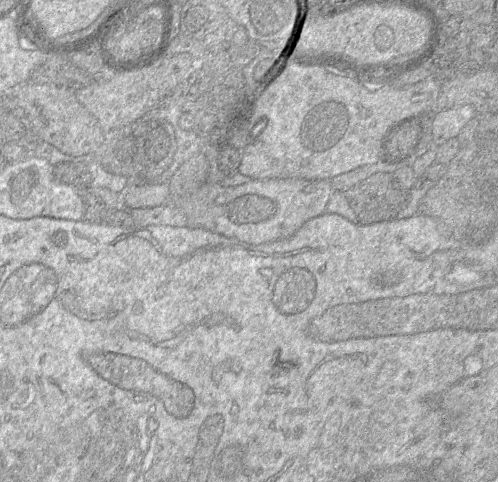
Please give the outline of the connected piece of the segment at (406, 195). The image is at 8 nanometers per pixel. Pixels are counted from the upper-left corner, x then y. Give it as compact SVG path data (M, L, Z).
M377 172L346 191L333 191L325 213L338 214L358 225L368 225L396 218L407 218L418 213L421 199L429 189L414 187L411 190L395 188L391 173Z

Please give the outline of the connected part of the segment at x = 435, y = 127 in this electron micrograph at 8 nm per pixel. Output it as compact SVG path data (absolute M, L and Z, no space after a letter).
M470 105L443 109L434 113L431 125L433 146L439 146L457 137L464 125L476 116L477 112Z

